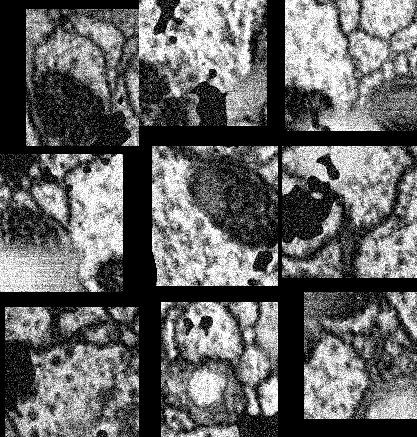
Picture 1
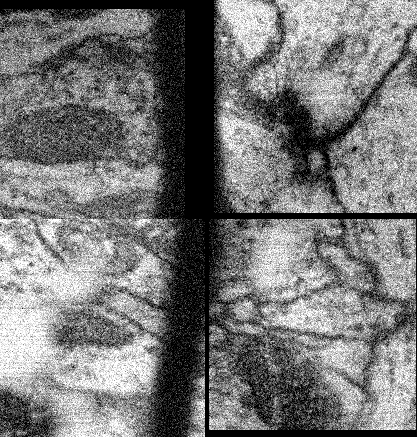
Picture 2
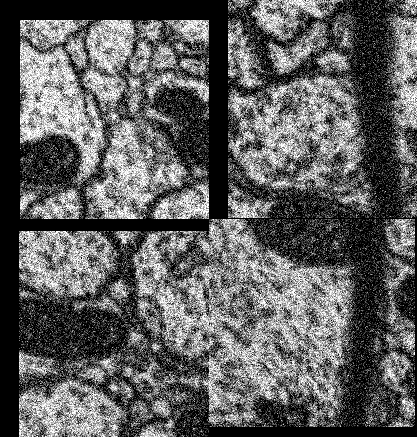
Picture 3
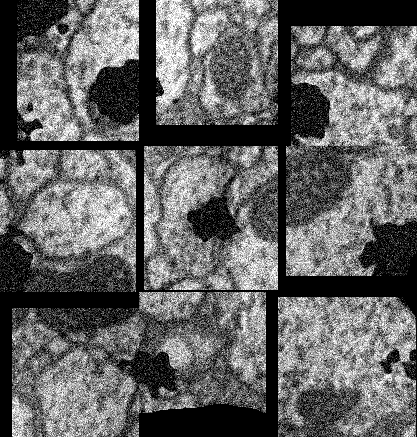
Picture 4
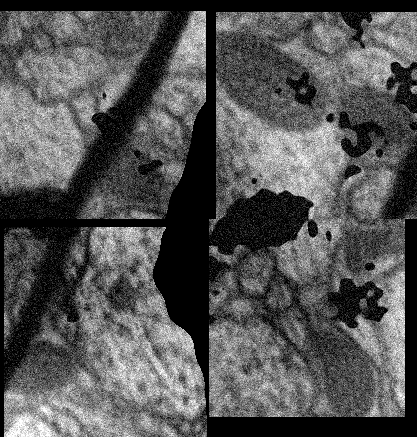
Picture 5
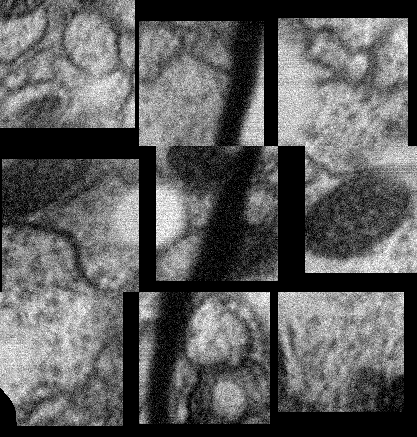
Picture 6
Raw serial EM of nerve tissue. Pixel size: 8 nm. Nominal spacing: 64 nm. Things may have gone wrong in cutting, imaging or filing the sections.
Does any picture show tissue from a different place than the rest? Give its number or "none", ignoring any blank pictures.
2

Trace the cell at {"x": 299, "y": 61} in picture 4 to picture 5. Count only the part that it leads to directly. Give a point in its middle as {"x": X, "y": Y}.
{"x": 241, "y": 308}

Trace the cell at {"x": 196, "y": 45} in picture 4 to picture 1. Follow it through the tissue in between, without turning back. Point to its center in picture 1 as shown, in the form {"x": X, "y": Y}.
{"x": 52, "y": 198}

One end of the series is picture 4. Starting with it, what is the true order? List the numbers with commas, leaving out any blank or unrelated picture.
4, 3, 5, 6, 1

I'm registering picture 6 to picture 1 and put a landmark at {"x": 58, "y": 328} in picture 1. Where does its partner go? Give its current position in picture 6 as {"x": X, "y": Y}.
{"x": 367, "y": 66}

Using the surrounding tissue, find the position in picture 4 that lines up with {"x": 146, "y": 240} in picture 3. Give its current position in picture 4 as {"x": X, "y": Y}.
{"x": 6, "y": 195}

